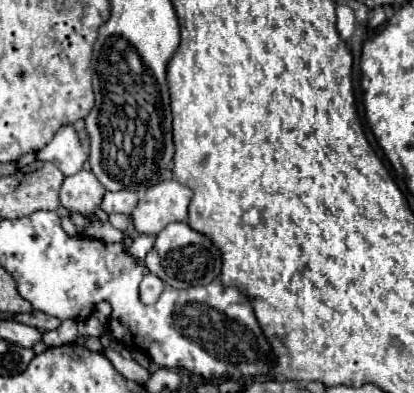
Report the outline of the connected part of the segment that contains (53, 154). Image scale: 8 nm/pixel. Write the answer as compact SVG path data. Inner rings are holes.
M63 124L55 132L53 140L37 152L37 158L53 162L65 176L69 176L83 168L83 162L89 158L89 150L81 144L73 124Z

